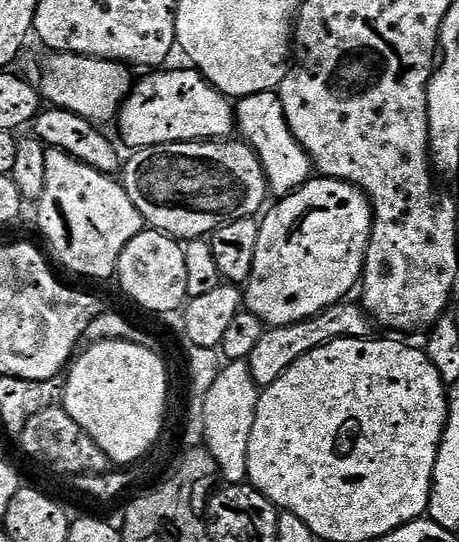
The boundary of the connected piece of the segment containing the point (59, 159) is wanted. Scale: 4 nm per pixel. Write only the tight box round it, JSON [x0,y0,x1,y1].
[37,146,145,280]

